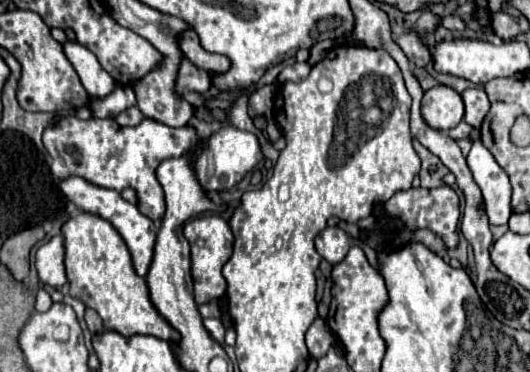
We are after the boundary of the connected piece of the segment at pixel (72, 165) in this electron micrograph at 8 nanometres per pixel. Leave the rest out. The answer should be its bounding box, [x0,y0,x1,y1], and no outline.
[43,116,197,220]

